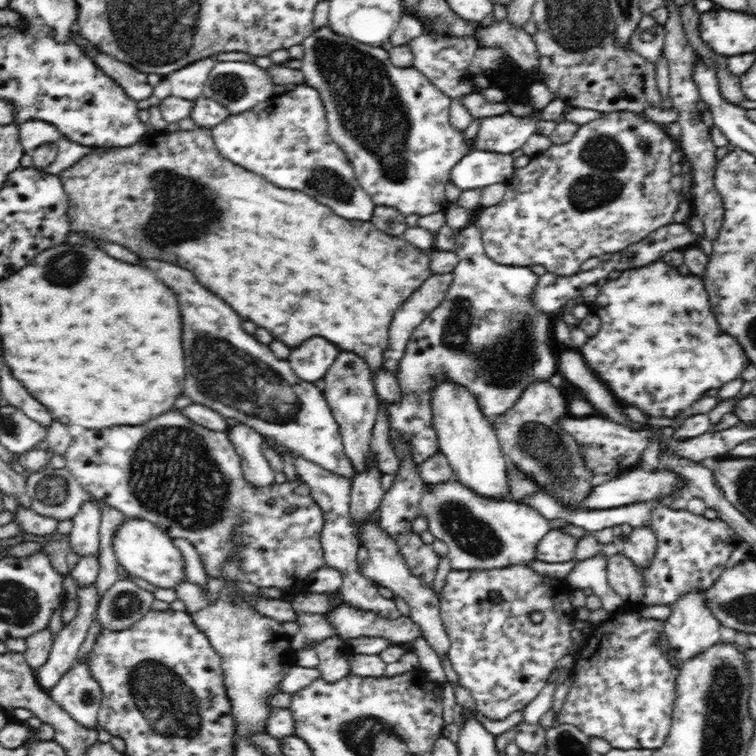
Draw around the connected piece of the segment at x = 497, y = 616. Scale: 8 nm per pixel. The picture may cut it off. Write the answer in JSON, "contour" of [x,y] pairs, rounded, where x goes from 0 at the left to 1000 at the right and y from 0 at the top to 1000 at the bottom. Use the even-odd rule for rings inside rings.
{"contour":[[[680,747],[667,751],[635,753],[627,755],[606,755],[598,753],[591,759],[591,766],[581,791],[583,819],[597,849],[591,869],[599,885],[606,892],[607,905],[622,915],[630,929],[632,939],[635,939],[643,950],[649,954],[667,952],[672,950],[677,942],[693,939],[696,933],[701,931],[701,927],[706,926],[706,923],[712,921],[712,917],[724,906],[722,899],[725,899],[728,892],[734,886],[733,882],[735,876],[749,865],[753,865],[751,860],[759,851],[759,845],[754,843],[754,836],[757,836],[757,828],[762,820],[762,804],[754,798],[757,782],[754,772],[746,769],[746,765],[739,766],[720,762],[696,747]],[[704,810],[717,810],[720,813],[718,820],[714,824],[706,824],[701,819],[701,812],[704,812]]]}

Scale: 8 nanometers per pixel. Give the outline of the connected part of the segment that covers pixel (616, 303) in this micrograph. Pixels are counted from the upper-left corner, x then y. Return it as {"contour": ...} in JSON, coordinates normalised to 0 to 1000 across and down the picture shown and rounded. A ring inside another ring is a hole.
{"contour":[[[877,344],[823,358],[820,368],[792,381],[788,402],[791,407],[786,415],[795,425],[794,437],[763,462],[790,501],[812,519],[817,529],[825,526],[820,534],[836,534],[858,550],[893,553],[898,545],[934,525],[938,516],[980,500],[992,480],[981,456],[952,435],[927,368],[914,362],[902,365]]]}

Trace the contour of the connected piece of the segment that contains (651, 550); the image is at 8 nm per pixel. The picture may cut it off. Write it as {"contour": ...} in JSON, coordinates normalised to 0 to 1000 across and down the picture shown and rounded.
{"contour":[[[839,698],[825,712],[823,731],[828,734],[841,750],[853,750],[860,746],[869,726],[869,713],[861,698]]]}

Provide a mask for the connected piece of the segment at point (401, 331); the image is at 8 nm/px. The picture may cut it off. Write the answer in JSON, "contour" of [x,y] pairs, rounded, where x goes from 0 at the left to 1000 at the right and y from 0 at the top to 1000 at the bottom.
{"contour":[[[599,361],[569,365],[521,415],[516,429],[516,450],[507,468],[507,487],[519,492],[519,496],[526,497],[526,481],[545,439],[582,403],[598,373]]]}

